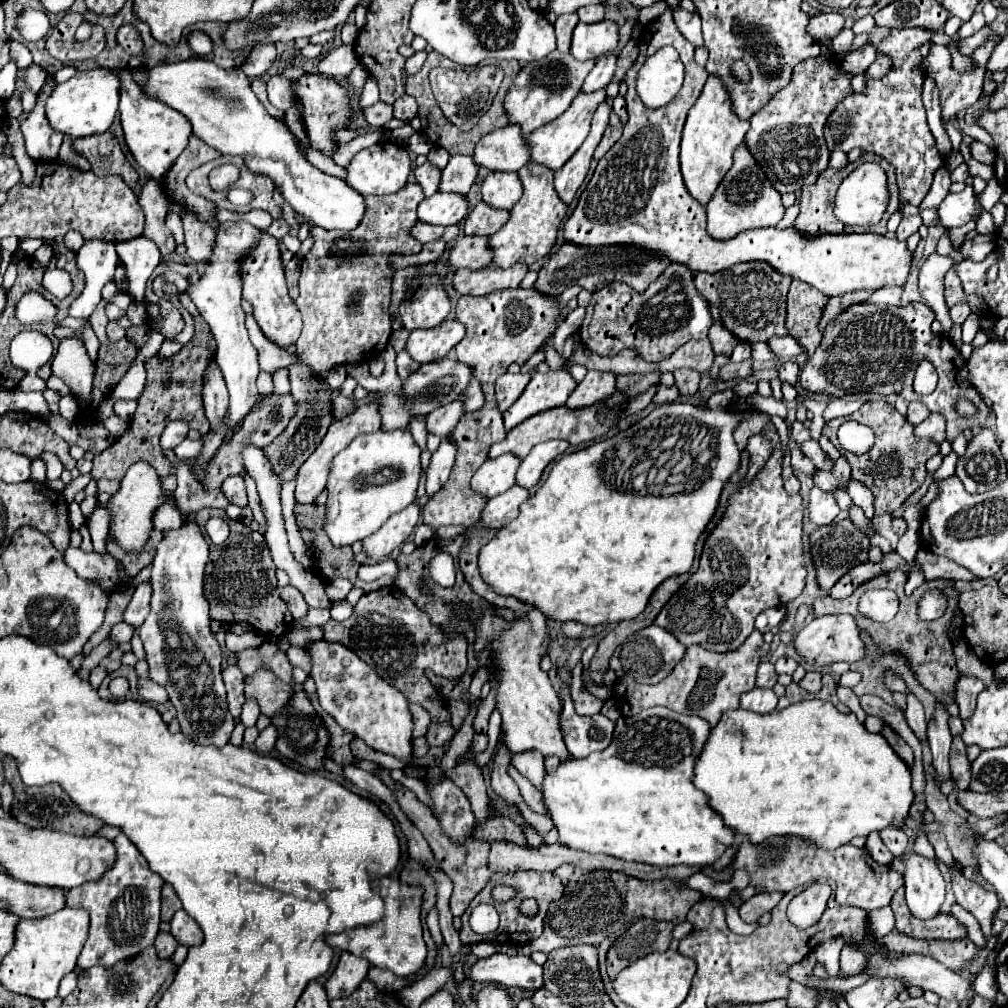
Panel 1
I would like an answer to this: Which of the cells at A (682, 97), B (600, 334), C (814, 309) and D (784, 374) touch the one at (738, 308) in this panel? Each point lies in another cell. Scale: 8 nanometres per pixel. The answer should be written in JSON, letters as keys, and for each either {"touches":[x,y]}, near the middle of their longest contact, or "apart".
{"A":{"touches":[747,262]},"B":{"touches":[698,291]},"C":{"touches":[786,307]},"D":"apart"}

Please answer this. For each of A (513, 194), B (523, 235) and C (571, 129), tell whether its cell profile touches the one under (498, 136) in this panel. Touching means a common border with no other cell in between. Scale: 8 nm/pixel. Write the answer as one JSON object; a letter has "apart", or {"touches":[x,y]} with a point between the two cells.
{"A":{"touches":[503,171]},"B":{"touches":[522,165]},"C":{"touches":[528,148]}}

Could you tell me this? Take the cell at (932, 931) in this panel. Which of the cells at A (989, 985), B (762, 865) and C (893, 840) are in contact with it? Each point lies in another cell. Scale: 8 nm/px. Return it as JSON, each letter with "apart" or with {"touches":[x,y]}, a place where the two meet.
{"A":"apart","B":{"touches":[894,893]},"C":"apart"}

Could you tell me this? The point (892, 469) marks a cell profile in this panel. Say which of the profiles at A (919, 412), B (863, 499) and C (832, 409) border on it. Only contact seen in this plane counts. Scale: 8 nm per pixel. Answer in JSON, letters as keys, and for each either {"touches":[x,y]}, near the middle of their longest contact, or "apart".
{"A":{"touches":[910,422]},"B":{"touches":[869,489]},"C":{"touches":[857,410]}}

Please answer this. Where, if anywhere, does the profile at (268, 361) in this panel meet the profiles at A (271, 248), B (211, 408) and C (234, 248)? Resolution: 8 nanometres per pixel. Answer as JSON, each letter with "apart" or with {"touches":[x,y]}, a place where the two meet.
{"A":{"touches":[265,335]},"B":"apart","C":{"touches":[252,343]}}

